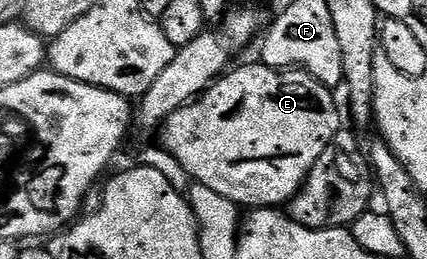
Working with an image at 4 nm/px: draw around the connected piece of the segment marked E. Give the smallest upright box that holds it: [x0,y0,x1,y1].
[161,62,341,210]

